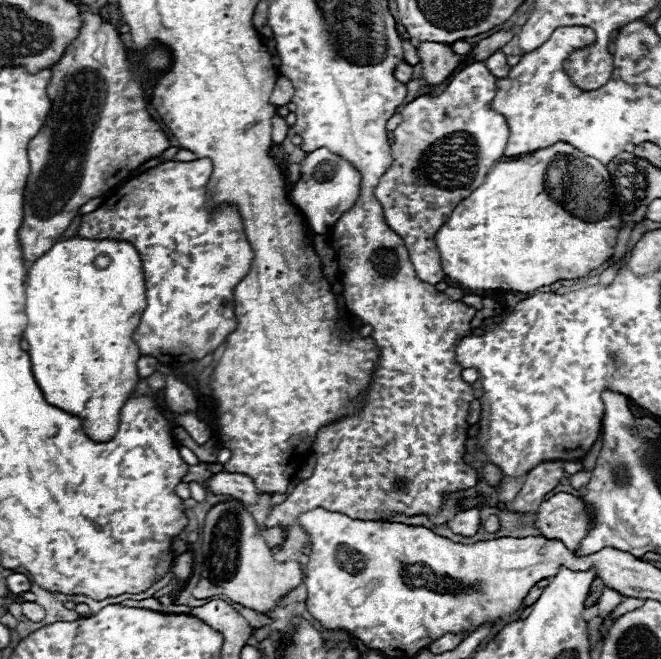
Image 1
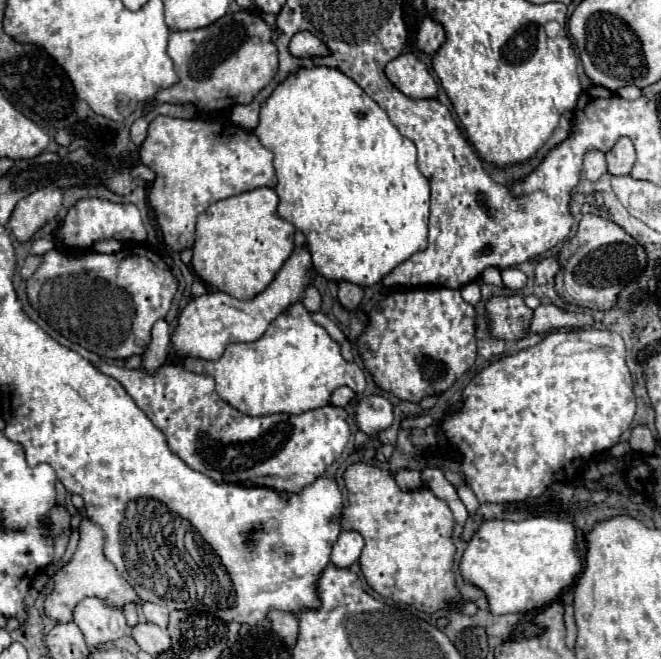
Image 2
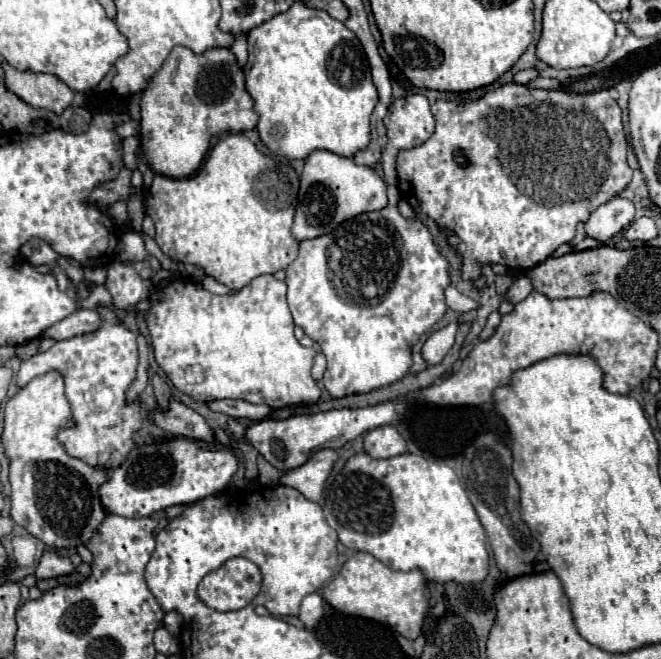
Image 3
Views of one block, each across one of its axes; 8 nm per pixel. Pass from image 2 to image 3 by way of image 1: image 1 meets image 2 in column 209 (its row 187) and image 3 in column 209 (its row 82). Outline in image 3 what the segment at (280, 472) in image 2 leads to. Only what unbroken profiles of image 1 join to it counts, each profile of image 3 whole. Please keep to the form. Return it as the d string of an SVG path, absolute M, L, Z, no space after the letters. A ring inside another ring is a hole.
M172 434L138 442L126 460L110 470L110 480L100 486L100 498L110 514L142 518L168 506L192 504L224 490L238 470L238 456L232 450L200 448L198 442Z

